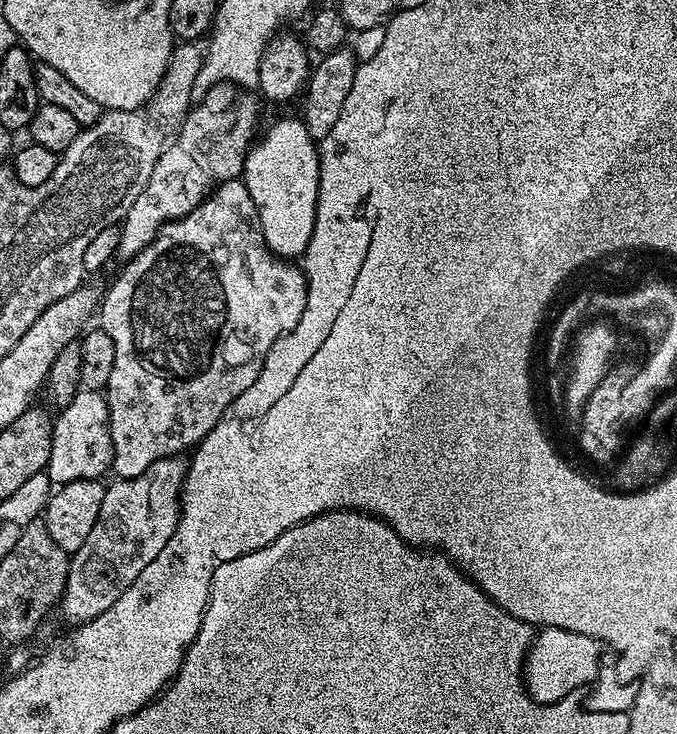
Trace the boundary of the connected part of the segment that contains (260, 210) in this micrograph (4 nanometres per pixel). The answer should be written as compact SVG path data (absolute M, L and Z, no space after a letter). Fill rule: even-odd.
M303 119L276 120L266 128L248 149L242 179L256 207L264 245L277 258L300 258L314 234L320 185L320 150L310 130L306 130Z

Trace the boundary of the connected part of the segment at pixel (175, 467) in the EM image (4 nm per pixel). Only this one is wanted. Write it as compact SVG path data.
M179 455L167 456L142 470L138 478L116 478L105 487L98 519L90 534L86 534L86 542L71 553L68 562L68 577L58 612L69 620L69 625L85 624L98 618L102 610L110 610L126 594L130 582L162 554L162 546L170 542L180 517L180 491L188 473L187 463L180 459Z

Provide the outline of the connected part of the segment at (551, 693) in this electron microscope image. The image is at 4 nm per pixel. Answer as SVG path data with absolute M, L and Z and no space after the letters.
M560 627L541 629L533 637L524 660L524 687L528 696L536 704L559 704L571 697L580 686L595 683L602 667L602 650L603 645L588 635Z

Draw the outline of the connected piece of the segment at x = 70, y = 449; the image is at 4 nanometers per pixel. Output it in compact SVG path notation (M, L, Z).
M81 390L64 408L59 409L52 426L50 458L47 473L49 480L56 486L76 486L81 482L100 480L103 472L112 467L112 435L108 425L108 402L100 390Z

